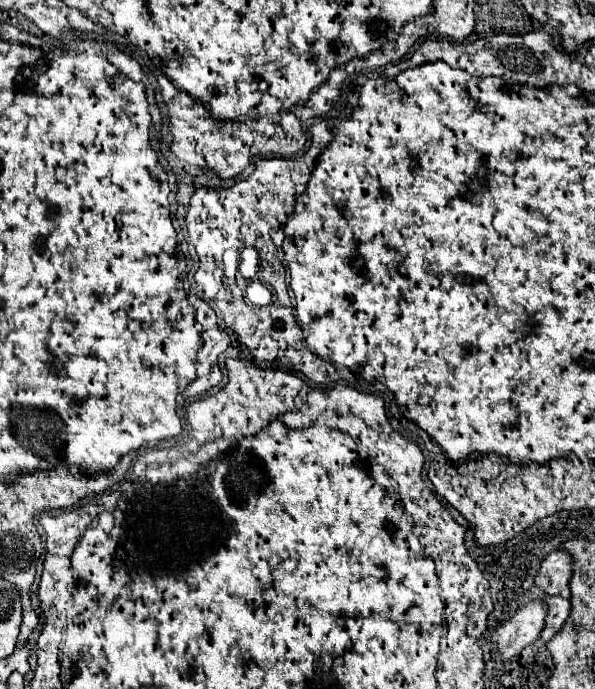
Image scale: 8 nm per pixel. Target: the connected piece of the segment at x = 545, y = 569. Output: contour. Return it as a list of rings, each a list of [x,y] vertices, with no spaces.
[[[550,551],[540,563],[534,583],[542,587],[548,595],[570,599],[570,591],[568,591],[570,575],[572,575],[570,555],[566,555],[566,551]]]

